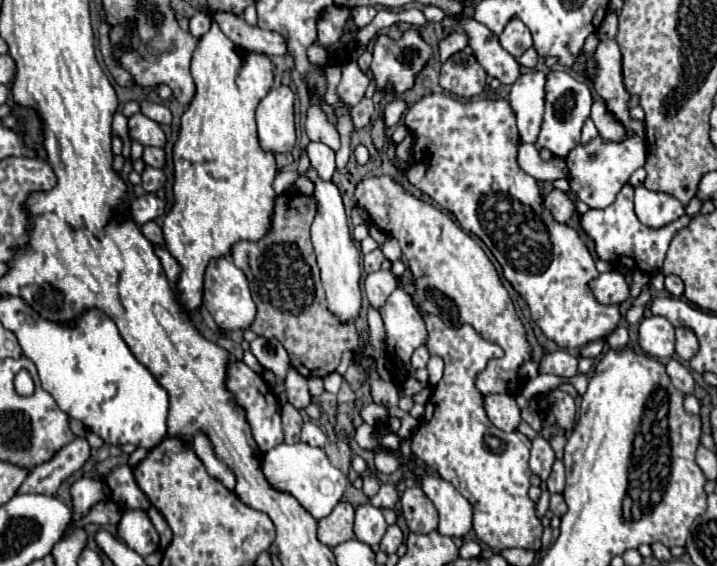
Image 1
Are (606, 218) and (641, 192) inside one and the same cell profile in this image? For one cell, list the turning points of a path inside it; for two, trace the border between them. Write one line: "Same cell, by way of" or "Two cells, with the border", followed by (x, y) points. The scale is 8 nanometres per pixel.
Two cells, with the border (635, 188), (634, 213), (642, 222), (642, 225), (652, 229), (660, 229), (660, 227), (673, 223), (685, 214)

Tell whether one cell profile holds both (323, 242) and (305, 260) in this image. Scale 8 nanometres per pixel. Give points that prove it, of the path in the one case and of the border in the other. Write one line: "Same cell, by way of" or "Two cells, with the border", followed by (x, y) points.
Two cells, with the border (313, 195), (317, 201), (317, 209), (311, 226), (311, 242), (317, 257), (328, 309), (342, 325), (354, 324)

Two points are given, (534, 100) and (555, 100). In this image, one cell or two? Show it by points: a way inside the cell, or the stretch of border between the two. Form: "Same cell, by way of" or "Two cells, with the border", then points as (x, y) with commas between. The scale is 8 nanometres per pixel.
Two cells, with the border (534, 144), (536, 142), (536, 139), (538, 138), (538, 133), (540, 133), (540, 129), (542, 126), (542, 117), (544, 114), (546, 94), (546, 75)

